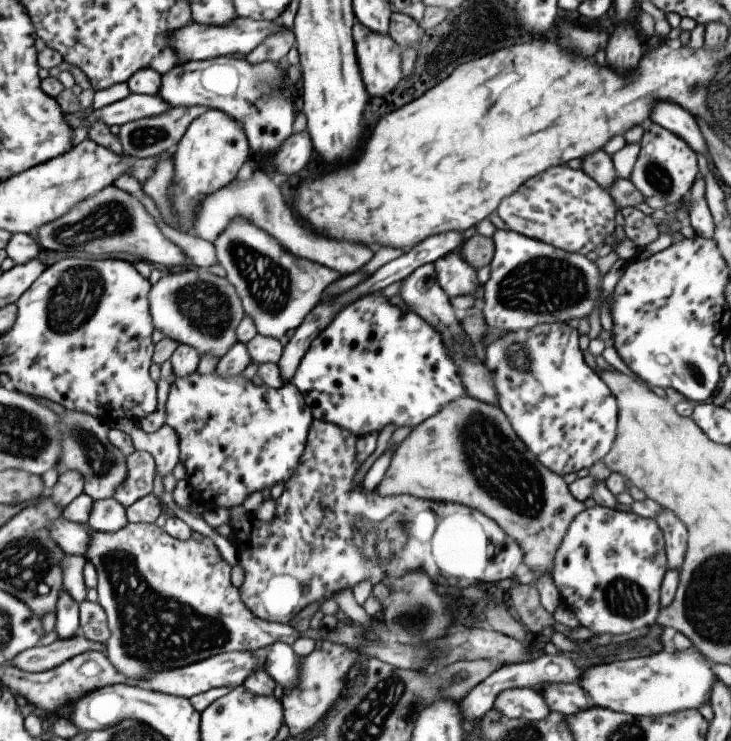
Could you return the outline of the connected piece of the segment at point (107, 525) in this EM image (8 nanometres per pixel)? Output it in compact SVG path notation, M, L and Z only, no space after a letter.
M113 498L93 502L87 525L93 531L111 533L128 524L126 509Z

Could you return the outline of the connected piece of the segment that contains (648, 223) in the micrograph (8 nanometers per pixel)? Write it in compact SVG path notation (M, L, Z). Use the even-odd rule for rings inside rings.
M627 206L620 209L623 224L623 232L628 240L637 248L645 247L660 235L657 231L655 220L650 216L645 216L633 206Z

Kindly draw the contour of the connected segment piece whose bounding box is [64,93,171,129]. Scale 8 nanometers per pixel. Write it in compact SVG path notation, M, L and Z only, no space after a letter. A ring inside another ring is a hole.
M130 93L126 98L98 110L93 111L89 107L71 115L64 114L64 118L70 129L81 123L86 124L89 128L96 120L100 120L107 127L112 125L121 127L130 121L161 115L169 108L171 107L167 105L167 102L164 102L158 95Z

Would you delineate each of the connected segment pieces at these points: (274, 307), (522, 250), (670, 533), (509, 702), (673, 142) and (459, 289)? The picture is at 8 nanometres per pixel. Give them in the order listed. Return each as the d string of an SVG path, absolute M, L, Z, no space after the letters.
M241 218L229 222L229 225L216 237L212 246L216 262L225 271L225 279L234 287L244 315L255 322L259 334L274 336L277 340L285 335L287 330L297 328L305 318L305 314L321 302L320 296L324 288L333 283L333 280L341 278L341 274L335 270L291 256L281 246L277 246L277 242L270 235Z
M496 229L491 238L494 254L482 298L489 328L517 332L540 323L575 324L602 305L611 312L612 298L603 296L599 288L599 270L584 255L567 253L509 230Z
M662 509L654 517L654 522L662 533L666 567L679 570L686 550L685 526L668 509Z
M519 688L502 691L492 703L503 718L541 721L549 710L541 690Z
M653 122L643 124L643 136L639 147L639 156L628 179L632 186L652 209L662 209L668 204L679 203L697 179L697 155L687 147L683 139L676 138L670 131L655 126Z
M448 253L433 263L437 285L448 299L471 294L479 285L476 271L457 254Z

